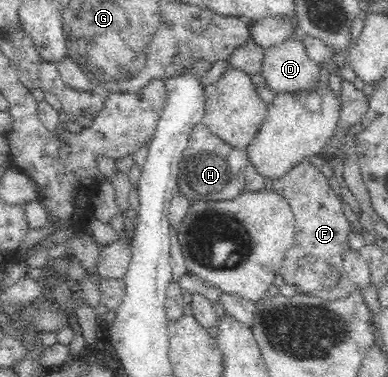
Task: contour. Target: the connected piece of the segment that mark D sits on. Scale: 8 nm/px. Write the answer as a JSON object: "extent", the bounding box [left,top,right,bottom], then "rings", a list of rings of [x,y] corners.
{"extent":[263,40,319,93],"rings":[[[286,40],[264,49],[263,69],[266,86],[274,93],[296,93],[319,84],[319,64],[310,59],[299,40]]]}

